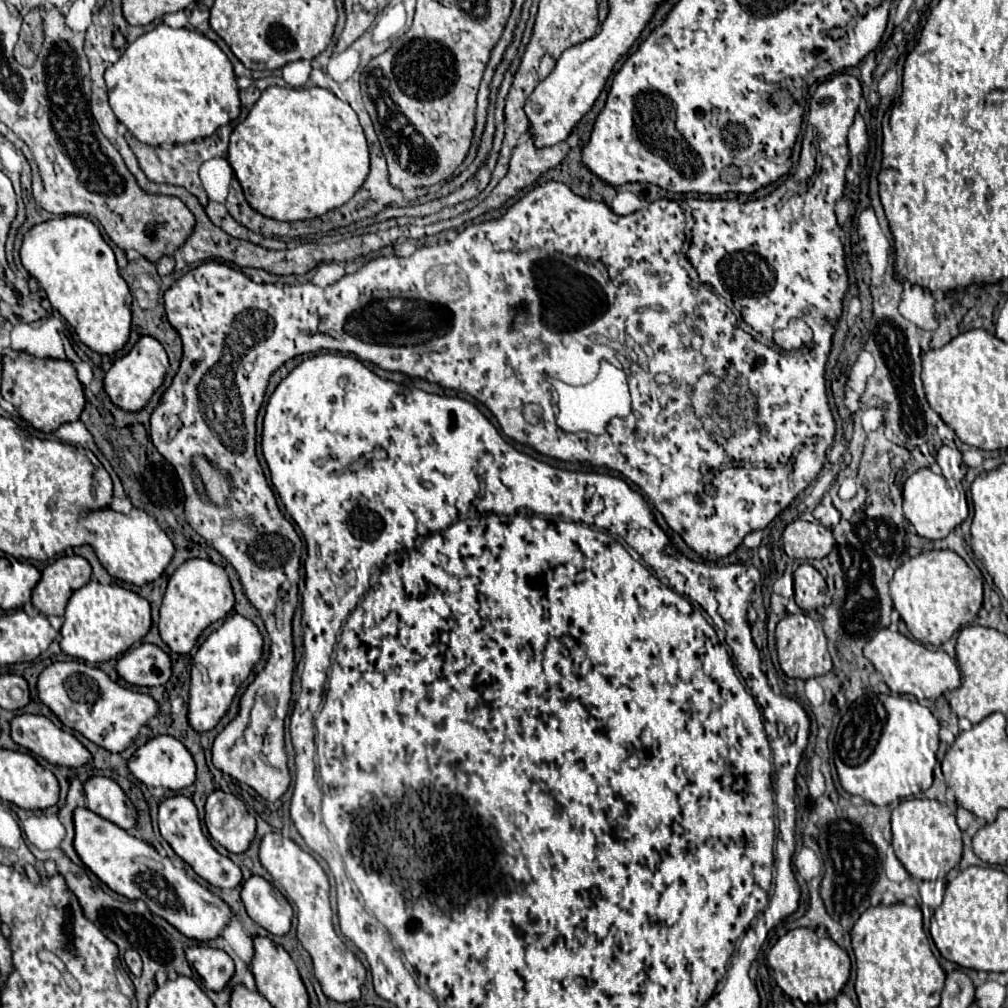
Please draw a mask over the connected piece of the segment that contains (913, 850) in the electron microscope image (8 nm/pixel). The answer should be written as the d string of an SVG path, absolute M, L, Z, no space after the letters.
M927 798L903 800L891 814L891 830L893 830L895 854L913 878L919 880L943 878L961 860L963 852L961 830L955 822L955 810L947 804Z

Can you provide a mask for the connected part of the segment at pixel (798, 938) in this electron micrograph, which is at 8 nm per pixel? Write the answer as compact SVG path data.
M795 928L781 936L771 948L767 962L781 990L791 1000L799 998L803 1004L825 1004L833 1000L845 986L851 970L849 954L831 938L819 938L811 928Z

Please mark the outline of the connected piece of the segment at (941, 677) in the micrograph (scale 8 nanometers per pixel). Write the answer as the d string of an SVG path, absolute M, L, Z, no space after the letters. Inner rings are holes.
M883 628L865 648L865 658L875 666L881 680L895 694L913 694L915 698L937 698L947 690L955 690L961 686L961 674L957 664L943 650L929 650L919 642L909 640L907 636L893 632L891 628Z

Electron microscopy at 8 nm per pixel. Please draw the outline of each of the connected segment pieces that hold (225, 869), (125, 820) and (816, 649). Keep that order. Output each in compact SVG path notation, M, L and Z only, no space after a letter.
M177 794L177 796L171 796L165 802L161 802L159 804L159 830L161 830L161 836L169 842L169 846L211 886L233 890L241 884L243 876L241 876L239 866L235 862L231 862L227 856L219 854L211 846L209 838L203 834L199 814L197 814L197 808L195 808L191 798Z
M105 776L89 778L85 782L85 798L91 812L111 820L123 830L133 830L137 826L137 810L115 780Z
M787 614L779 624L777 624L777 656L781 670L789 678L817 678L823 676L831 670L831 656L827 647L827 638L823 632L821 622L811 620L809 616L791 616Z

